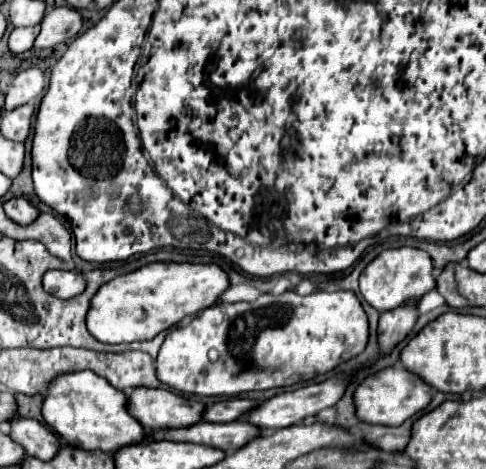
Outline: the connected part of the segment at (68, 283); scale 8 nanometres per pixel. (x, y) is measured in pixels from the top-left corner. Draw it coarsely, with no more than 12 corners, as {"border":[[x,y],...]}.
{"border":[[52,269],[42,277],[44,289],[58,299],[82,293],[82,273]]}

